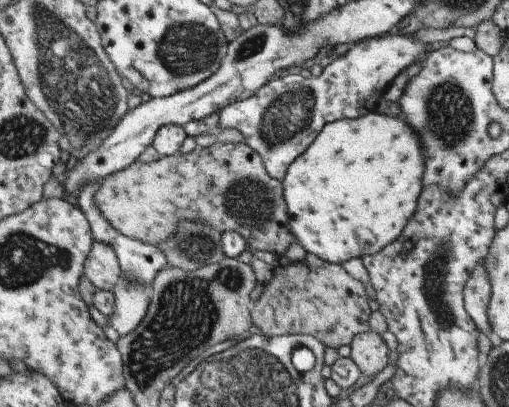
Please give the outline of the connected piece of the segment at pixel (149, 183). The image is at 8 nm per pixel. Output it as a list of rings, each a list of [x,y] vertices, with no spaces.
[[[217,142],[206,148],[198,147],[197,151],[192,151],[190,154],[178,154],[172,156],[162,156],[154,162],[141,163],[133,162],[129,167],[117,173],[108,175],[101,186],[100,191],[96,195],[96,202],[101,208],[101,211],[105,214],[105,217],[116,227],[117,231],[120,231],[123,235],[132,237],[133,239],[139,239],[142,242],[152,243],[158,246],[163,241],[169,239],[169,235],[174,235],[177,229],[180,227],[180,223],[184,220],[191,220],[192,222],[199,222],[200,224],[206,224],[209,227],[218,229],[225,232],[239,232],[245,236],[248,241],[249,249],[253,251],[269,251],[275,254],[277,257],[283,255],[285,251],[289,251],[289,247],[293,245],[293,241],[297,240],[297,236],[292,232],[290,228],[290,213],[288,208],[288,201],[284,196],[284,185],[282,180],[275,179],[266,168],[266,163],[249,144],[235,144],[227,142],[226,144]]]

